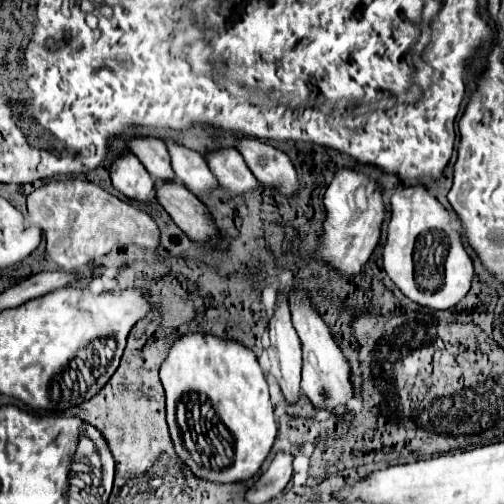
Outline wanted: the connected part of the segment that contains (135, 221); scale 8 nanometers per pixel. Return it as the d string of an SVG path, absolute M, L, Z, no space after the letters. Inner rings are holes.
M55 179L27 197L27 211L33 225L39 225L47 239L49 257L67 273L79 273L117 245L135 243L159 253L159 229L141 209L103 191L87 179Z

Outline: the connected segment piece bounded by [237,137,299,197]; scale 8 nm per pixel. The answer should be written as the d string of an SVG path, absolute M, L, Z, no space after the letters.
M253 137L237 139L237 151L243 155L247 167L259 183L277 187L285 197L297 191L297 173L283 151Z

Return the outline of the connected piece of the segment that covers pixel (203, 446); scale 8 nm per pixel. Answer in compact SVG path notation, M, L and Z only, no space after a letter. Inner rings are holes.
M187 333L169 349L167 359L161 365L161 383L167 393L167 423L171 429L171 439L177 449L177 455L195 471L199 477L221 481L221 483L233 483L253 477L265 457L271 451L271 445L277 435L277 421L273 415L273 405L269 399L269 389L265 375L257 363L255 353L245 347L241 341L235 339L223 339L217 335L203 335L203 333ZM207 413L207 427L203 425L205 439L197 439L195 435L189 435L189 417L203 417Z

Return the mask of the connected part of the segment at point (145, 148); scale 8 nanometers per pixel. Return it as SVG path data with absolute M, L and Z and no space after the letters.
M129 137L127 147L143 163L143 167L155 179L155 183L175 179L167 147L161 139L155 139L155 137Z

